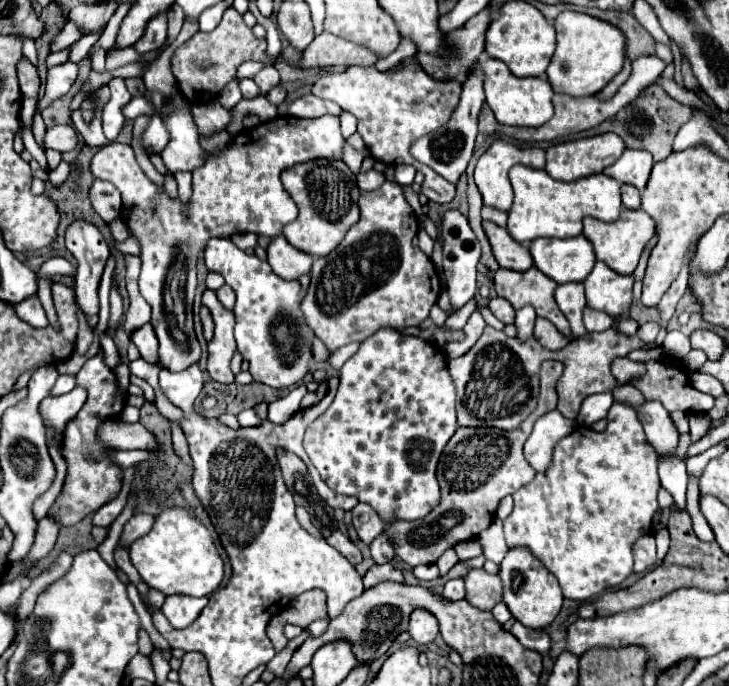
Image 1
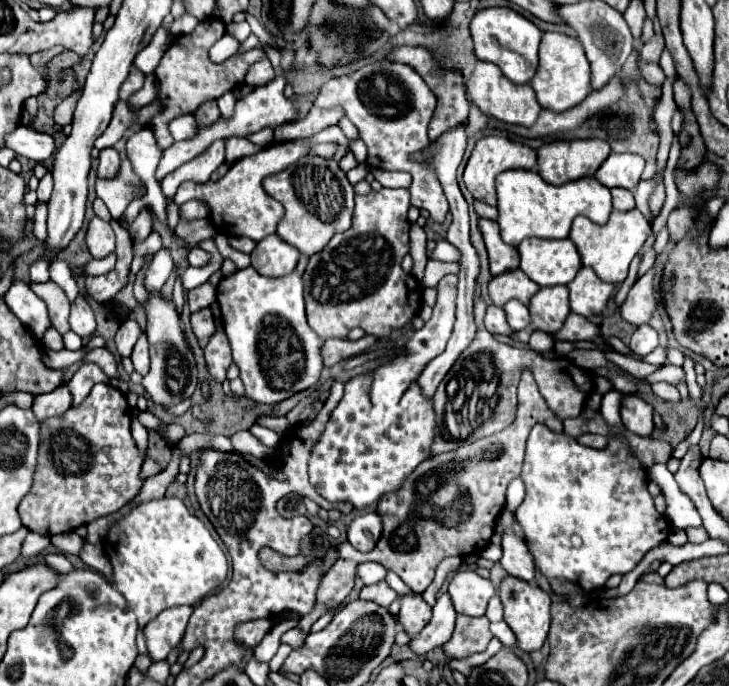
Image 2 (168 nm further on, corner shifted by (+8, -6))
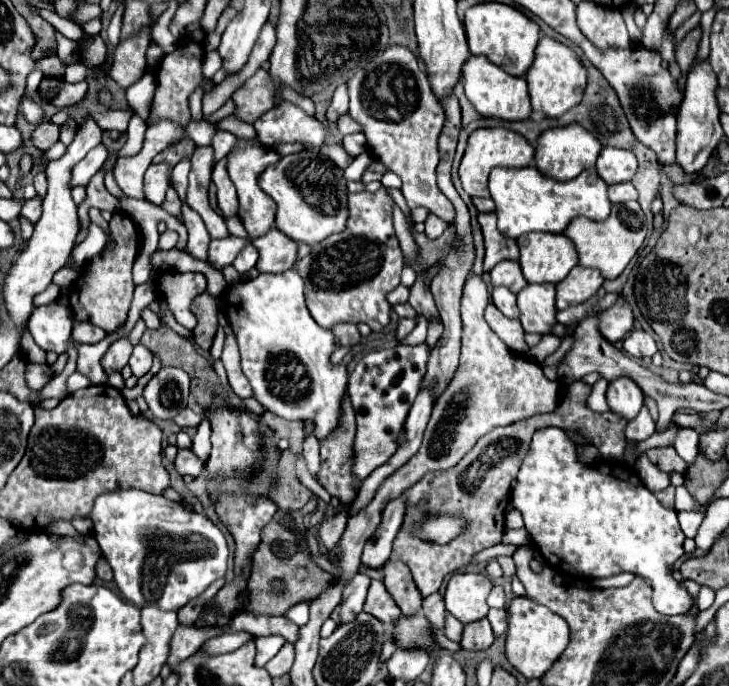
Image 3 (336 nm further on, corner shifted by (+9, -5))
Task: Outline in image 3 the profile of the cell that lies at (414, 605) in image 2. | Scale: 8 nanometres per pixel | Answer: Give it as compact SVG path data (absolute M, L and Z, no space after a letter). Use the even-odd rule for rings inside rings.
M387 561L387 565L383 567L383 573L385 573L385 587L395 599L397 607L401 609L401 615L411 617L419 613L423 605L423 595L413 583L409 567L401 561Z

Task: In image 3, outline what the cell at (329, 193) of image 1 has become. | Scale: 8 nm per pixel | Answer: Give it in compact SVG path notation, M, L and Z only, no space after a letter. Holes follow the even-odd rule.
M315 149L281 157L279 163L267 167L259 175L259 187L277 203L277 229L297 243L317 245L325 237L341 233L347 225L349 209L343 171L329 157Z

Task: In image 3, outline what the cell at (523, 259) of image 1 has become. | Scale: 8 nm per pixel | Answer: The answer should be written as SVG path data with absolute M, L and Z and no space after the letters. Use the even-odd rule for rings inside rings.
M479 213L479 225L485 237L485 271L491 271L501 261L519 259L517 243L501 235L501 231L497 229L495 213Z

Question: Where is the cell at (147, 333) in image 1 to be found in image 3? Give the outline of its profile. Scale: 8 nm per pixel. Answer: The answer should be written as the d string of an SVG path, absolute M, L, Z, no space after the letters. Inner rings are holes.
M141 343L135 345L133 353L131 353L131 359L129 359L133 375L135 377L143 377L151 369L151 363L153 363L153 353L145 345L141 345Z

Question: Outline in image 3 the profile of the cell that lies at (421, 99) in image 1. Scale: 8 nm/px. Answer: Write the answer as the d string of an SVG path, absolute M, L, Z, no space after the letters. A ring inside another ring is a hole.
M389 47L367 67L359 69L347 81L347 89L351 97L349 115L361 125L373 159L381 161L403 179L401 191L409 209L425 207L445 223L451 223L455 209L449 205L449 199L441 193L435 181L435 167L439 163L437 137L445 115L429 79L419 71L415 55L407 47Z

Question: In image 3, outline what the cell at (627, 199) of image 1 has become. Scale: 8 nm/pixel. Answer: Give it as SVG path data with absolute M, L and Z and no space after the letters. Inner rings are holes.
M617 183L609 187L609 199L611 203L627 203L627 201L637 201L637 189L633 183Z

